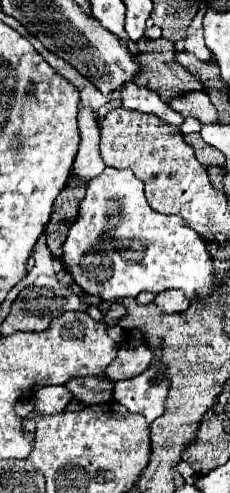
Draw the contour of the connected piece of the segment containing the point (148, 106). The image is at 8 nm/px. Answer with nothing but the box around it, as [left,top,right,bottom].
[121,82,183,128]

